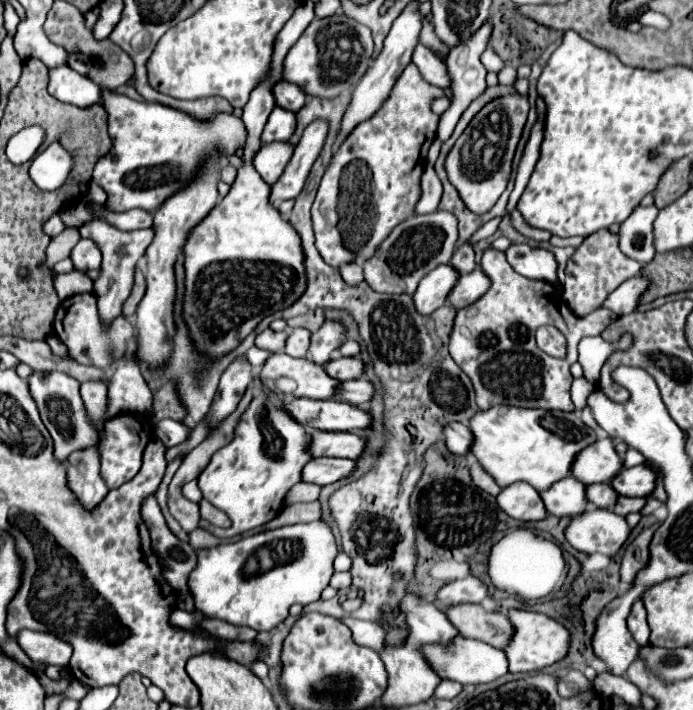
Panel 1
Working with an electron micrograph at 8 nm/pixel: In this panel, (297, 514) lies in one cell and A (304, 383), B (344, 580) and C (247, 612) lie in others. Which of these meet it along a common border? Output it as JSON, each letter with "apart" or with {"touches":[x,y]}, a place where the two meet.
{"A":"apart","B":"apart","C":{"touches":[298,523]}}

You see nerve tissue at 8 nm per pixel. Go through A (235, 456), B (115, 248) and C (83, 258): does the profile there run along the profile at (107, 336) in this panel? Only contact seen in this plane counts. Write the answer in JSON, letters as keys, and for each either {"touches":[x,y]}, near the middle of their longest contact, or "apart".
{"A":"apart","B":{"touches":[98,311]},"C":"apart"}

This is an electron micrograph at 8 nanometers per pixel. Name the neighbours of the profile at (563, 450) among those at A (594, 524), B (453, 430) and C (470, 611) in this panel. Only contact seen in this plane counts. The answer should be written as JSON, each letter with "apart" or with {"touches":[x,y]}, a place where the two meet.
{"A":"apart","B":{"touches":[472,438]},"C":"apart"}

